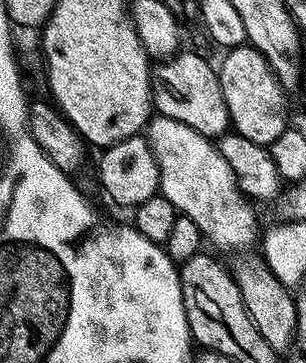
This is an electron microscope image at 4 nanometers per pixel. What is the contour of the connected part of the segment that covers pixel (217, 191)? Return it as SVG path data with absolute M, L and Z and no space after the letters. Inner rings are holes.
M153 115L146 125L146 139L160 171L159 195L170 198L174 202L177 213L188 216L198 226L201 237L220 248L248 248L257 243L256 218L248 206L249 201L242 195L242 189L237 176L231 172L226 158L207 136L194 130L185 122L175 121L174 118Z

